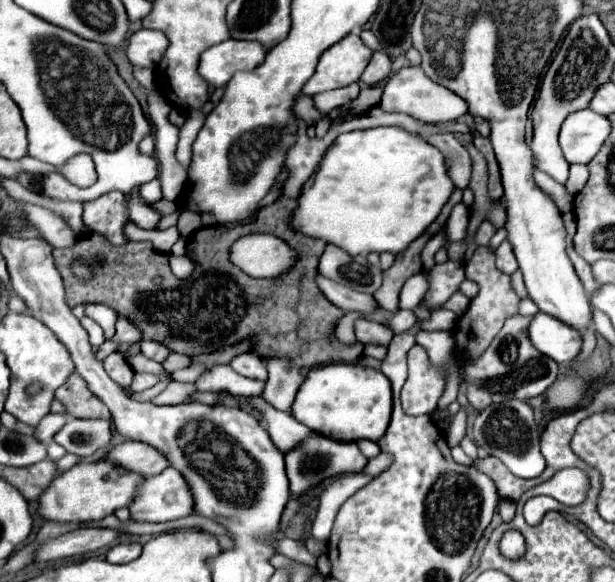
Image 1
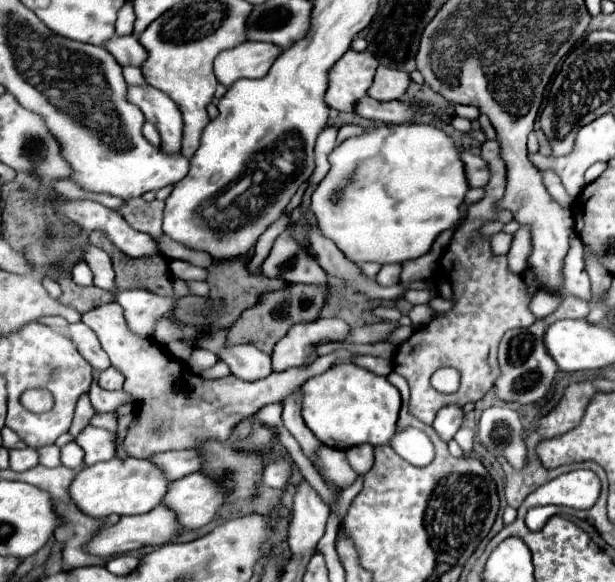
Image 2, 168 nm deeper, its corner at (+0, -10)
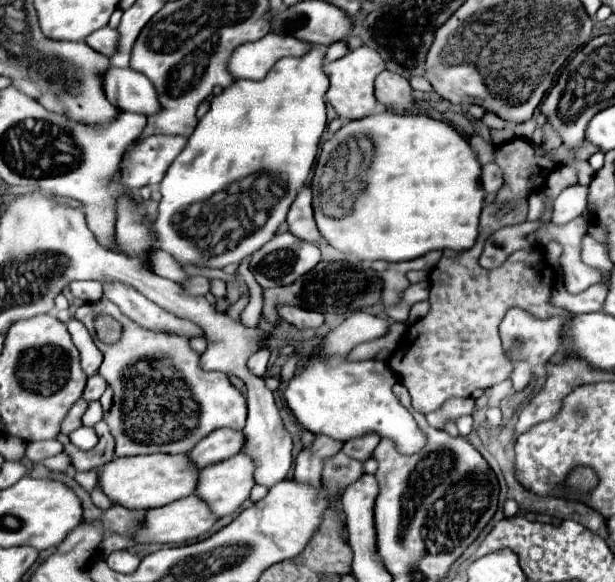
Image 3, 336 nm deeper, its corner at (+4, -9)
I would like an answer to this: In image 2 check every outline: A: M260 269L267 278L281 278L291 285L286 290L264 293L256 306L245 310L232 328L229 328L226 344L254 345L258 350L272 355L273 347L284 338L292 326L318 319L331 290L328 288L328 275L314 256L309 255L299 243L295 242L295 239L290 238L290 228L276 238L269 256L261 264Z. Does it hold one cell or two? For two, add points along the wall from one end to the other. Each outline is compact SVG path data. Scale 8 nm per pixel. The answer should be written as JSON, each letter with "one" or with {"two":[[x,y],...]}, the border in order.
{"A":{"two":[[291,284],[305,283],[327,287]]}}

